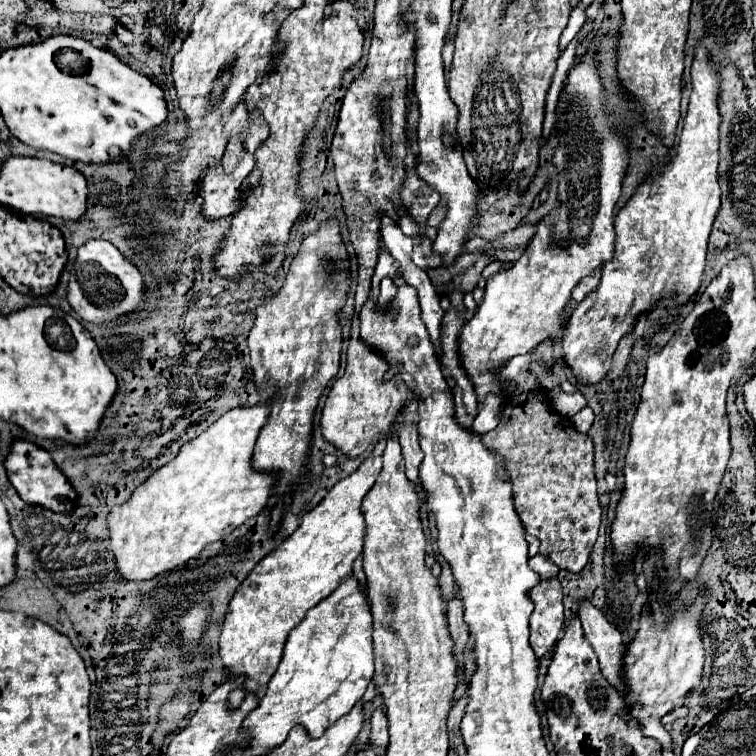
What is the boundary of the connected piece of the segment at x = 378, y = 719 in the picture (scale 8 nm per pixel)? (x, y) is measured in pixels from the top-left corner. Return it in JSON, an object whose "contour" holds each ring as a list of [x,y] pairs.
{"contour":[[[382,708],[374,710],[370,722],[372,722],[370,744],[374,744],[376,748],[386,748],[388,746],[388,718],[386,718],[384,710]]]}

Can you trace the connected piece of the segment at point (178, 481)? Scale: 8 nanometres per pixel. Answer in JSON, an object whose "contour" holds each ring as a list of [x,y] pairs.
{"contour":[[[266,404],[234,408],[226,412],[200,436],[186,442],[174,460],[164,464],[144,484],[140,484],[128,502],[112,508],[106,524],[108,524],[110,552],[114,554],[118,570],[116,576],[120,578],[120,582],[148,580],[160,574],[168,574],[176,568],[182,568],[188,564],[188,560],[196,560],[208,544],[222,540],[224,536],[232,534],[240,524],[244,524],[248,518],[260,514],[260,510],[266,506],[276,486],[274,474],[268,472],[258,474],[252,470],[254,442],[266,418],[268,418]]]}

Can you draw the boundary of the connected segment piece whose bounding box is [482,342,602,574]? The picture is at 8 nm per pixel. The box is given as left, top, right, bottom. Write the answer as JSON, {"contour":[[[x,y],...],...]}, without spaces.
{"contour":[[[540,344],[536,356],[516,356],[502,366],[498,372],[502,380],[514,380],[518,384],[518,396],[534,396],[518,404],[510,404],[504,410],[502,422],[496,430],[482,434],[484,446],[496,450],[504,458],[504,470],[512,478],[516,514],[526,530],[540,540],[540,554],[546,554],[558,568],[578,574],[592,552],[598,536],[602,508],[596,494],[594,478],[594,446],[588,434],[578,432],[572,424],[564,424],[558,414],[554,414],[534,386],[536,376],[528,372],[530,362],[552,360],[552,344]]]}

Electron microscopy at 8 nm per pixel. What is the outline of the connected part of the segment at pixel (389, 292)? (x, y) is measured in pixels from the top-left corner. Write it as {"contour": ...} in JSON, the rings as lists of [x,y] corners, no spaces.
{"contour":[[[384,278],[380,282],[380,300],[378,300],[378,306],[380,308],[386,308],[392,302],[394,294],[396,294],[396,284],[390,278]]]}

